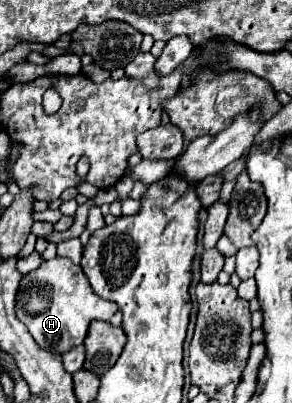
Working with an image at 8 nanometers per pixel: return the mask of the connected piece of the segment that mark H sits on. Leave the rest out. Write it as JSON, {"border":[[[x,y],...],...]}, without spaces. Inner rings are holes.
{"border":[[[55,256],[53,260],[43,262],[37,270],[29,272],[17,292],[17,318],[27,326],[41,348],[55,354],[63,354],[73,346],[83,344],[91,320],[109,320],[115,312],[117,304],[99,298],[91,290],[81,266],[61,256]],[[45,284],[49,286],[49,304],[45,302]]]}

